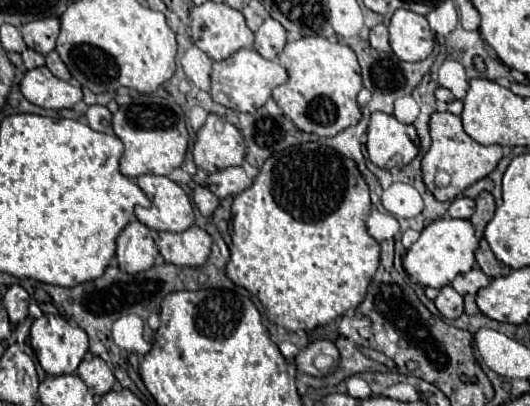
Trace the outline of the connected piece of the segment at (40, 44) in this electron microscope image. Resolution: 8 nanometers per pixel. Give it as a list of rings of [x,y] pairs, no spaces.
[[[45,18],[45,20],[35,20],[27,22],[21,32],[23,40],[31,50],[37,50],[39,54],[47,56],[55,48],[55,40],[59,36],[59,20],[57,18]]]

